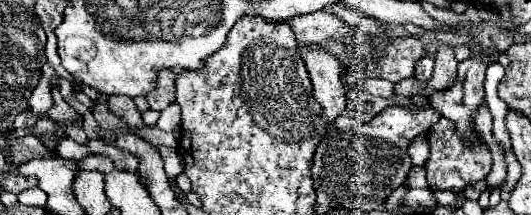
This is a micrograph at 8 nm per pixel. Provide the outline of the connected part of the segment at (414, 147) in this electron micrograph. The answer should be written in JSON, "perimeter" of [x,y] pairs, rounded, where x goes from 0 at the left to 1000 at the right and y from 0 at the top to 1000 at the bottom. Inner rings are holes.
{"perimeter":[[[789,623],[782,651],[774,651],[766,707],[770,707],[770,726],[774,726],[774,744],[778,744],[782,772],[797,772],[810,721],[808,651]],[[797,735],[800,735],[800,744],[797,744]],[[793,753],[797,753],[797,763],[793,763]]]}

